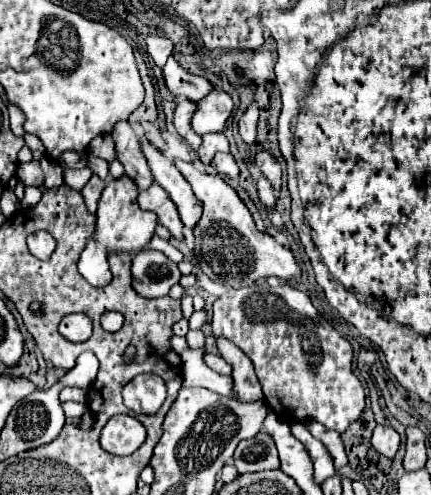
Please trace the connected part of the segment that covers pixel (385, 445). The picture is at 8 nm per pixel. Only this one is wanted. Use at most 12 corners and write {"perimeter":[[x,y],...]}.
{"perimeter":[[389,425],[373,429],[371,445],[393,459],[399,449],[399,433]]}

